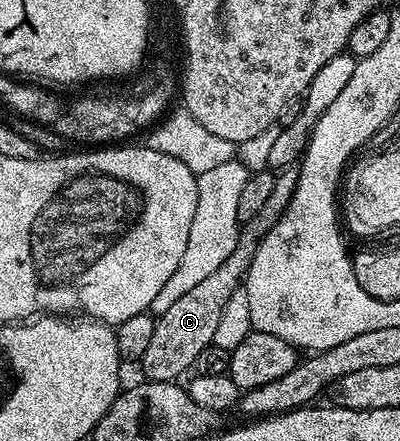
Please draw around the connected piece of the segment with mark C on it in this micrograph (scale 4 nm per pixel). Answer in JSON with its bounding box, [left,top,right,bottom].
[139,166,298,383]

